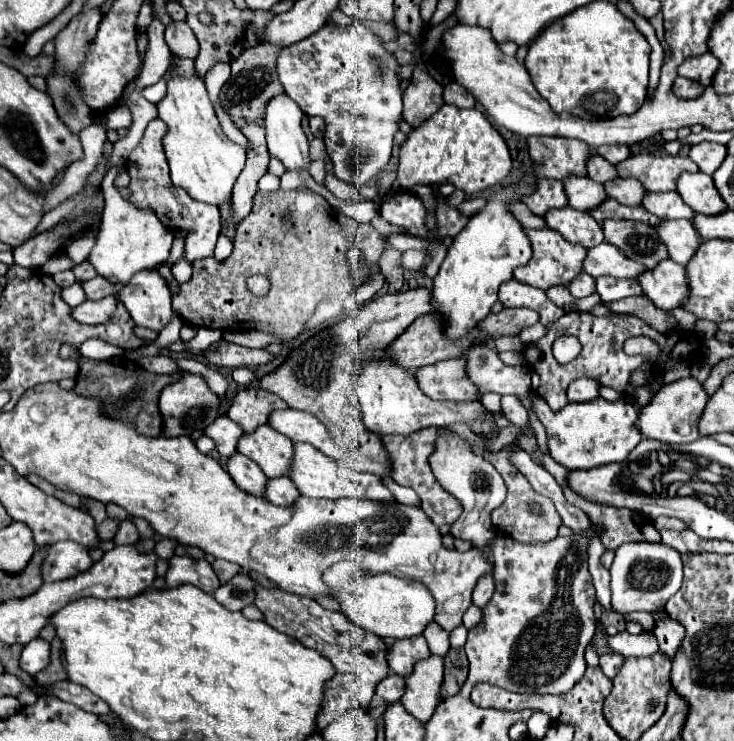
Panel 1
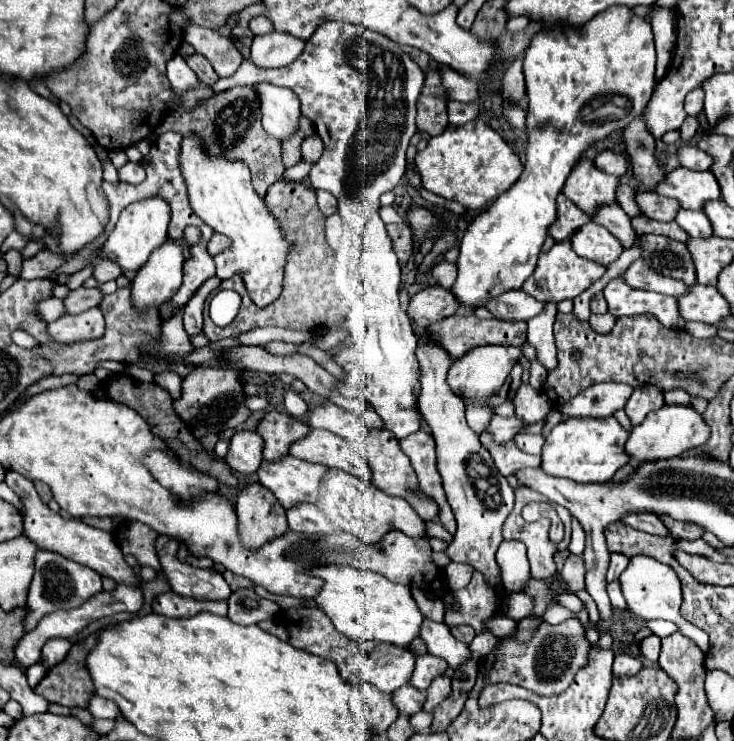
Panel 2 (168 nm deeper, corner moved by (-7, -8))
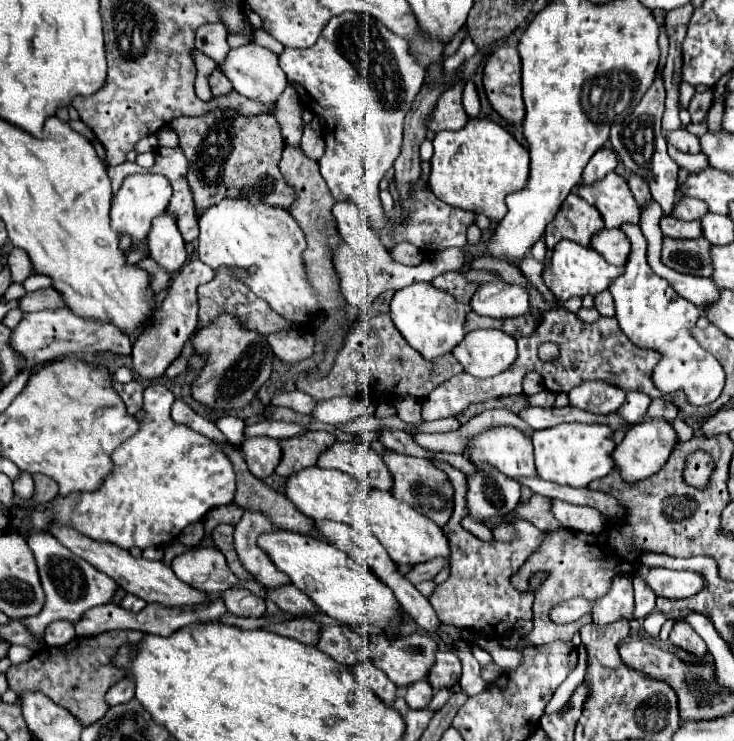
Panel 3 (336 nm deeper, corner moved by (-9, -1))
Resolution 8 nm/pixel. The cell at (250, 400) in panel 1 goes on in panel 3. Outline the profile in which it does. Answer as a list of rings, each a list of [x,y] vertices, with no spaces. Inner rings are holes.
[[[308,430],[304,434],[278,440],[282,448],[282,456],[276,472],[286,478],[296,470],[314,466],[318,454],[326,450],[332,442],[334,442],[334,436],[326,430]]]

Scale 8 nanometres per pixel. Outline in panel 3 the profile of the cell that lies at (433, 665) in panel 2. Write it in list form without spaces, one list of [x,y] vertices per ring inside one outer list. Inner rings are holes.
[[[438,650],[436,652],[436,662],[434,668],[430,668],[426,680],[430,682],[430,686],[434,690],[446,688],[446,686],[454,686],[456,680],[460,678],[460,660],[452,650]]]

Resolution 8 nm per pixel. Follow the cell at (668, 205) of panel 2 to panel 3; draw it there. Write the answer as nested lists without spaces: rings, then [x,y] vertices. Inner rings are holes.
[[[684,196],[682,200],[676,200],[672,216],[676,220],[700,220],[706,212],[708,212],[708,208],[706,208],[706,204],[702,200]]]

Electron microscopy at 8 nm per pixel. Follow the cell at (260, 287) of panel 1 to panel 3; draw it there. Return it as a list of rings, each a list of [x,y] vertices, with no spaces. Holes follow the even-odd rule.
[[[246,196],[238,198],[222,198],[222,202],[210,206],[200,216],[200,238],[198,238],[198,256],[210,268],[228,266],[242,278],[252,292],[266,300],[272,310],[288,320],[298,320],[302,326],[318,312],[318,302],[314,300],[314,292],[306,282],[302,252],[306,250],[306,240],[296,224],[284,208],[274,208],[268,204],[252,204]],[[254,266],[256,272],[246,276],[244,270]]]

